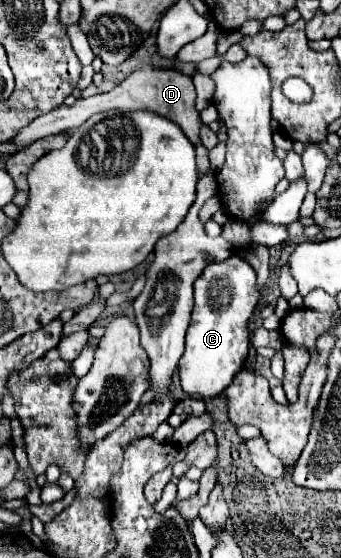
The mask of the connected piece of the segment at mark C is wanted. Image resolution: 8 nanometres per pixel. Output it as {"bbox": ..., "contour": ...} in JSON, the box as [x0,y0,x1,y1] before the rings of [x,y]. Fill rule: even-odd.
{"bbox":[179,253,261,399],"contour":[[[233,253],[233,257],[227,257],[221,263],[209,261],[209,265],[205,265],[201,277],[195,281],[195,307],[191,311],[191,325],[187,329],[185,355],[179,361],[179,379],[181,379],[181,387],[185,393],[197,395],[199,399],[217,397],[233,381],[235,373],[239,373],[243,369],[243,363],[245,363],[247,351],[249,351],[247,323],[249,323],[257,303],[259,303],[259,297],[261,297],[261,289],[257,285],[255,269],[247,263],[247,259],[244,259],[241,254]],[[215,279],[221,279],[225,285],[231,287],[231,303],[213,303],[211,287],[213,287]]]}

